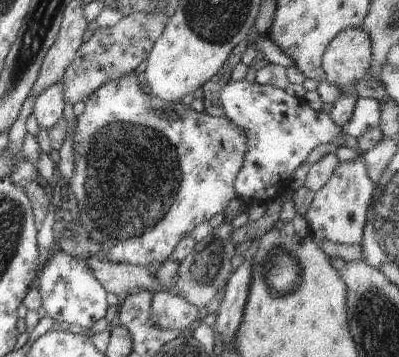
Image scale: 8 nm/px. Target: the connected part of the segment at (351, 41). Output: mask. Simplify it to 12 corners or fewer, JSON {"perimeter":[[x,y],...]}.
{"perimeter":[[362,28],[328,45],[322,69],[339,90],[352,90],[372,64]]}

